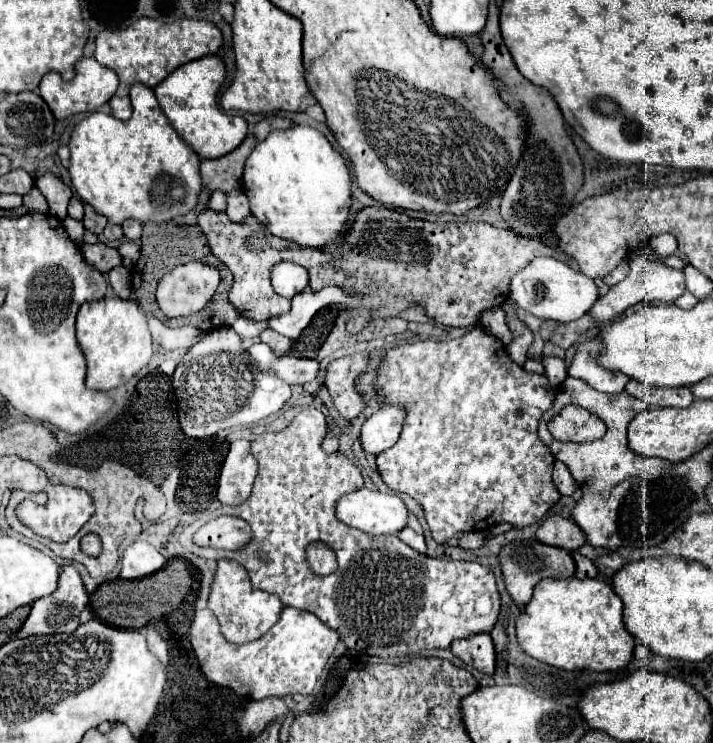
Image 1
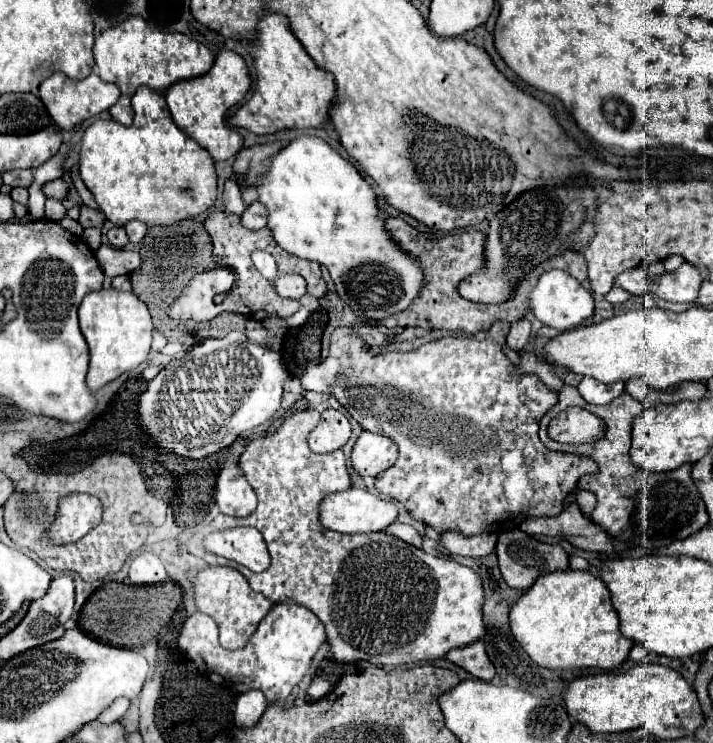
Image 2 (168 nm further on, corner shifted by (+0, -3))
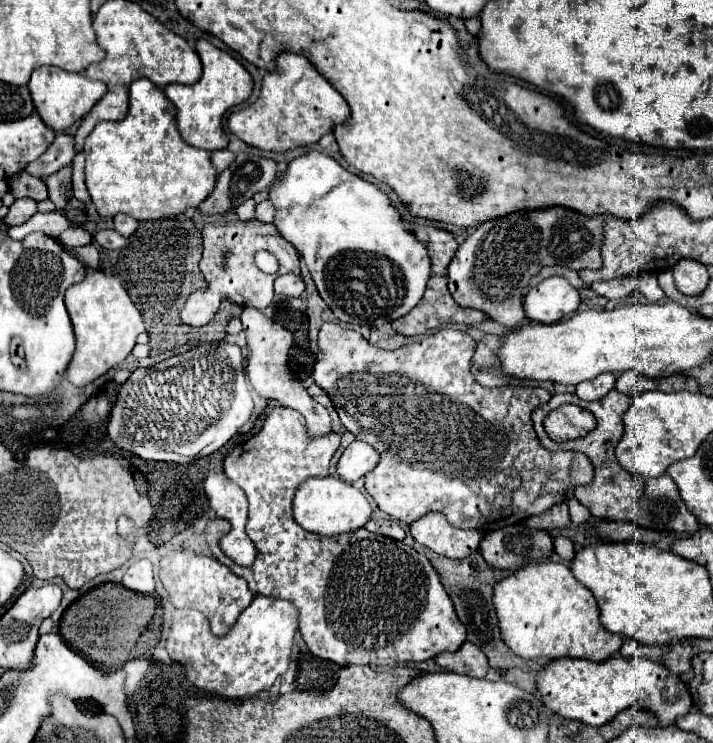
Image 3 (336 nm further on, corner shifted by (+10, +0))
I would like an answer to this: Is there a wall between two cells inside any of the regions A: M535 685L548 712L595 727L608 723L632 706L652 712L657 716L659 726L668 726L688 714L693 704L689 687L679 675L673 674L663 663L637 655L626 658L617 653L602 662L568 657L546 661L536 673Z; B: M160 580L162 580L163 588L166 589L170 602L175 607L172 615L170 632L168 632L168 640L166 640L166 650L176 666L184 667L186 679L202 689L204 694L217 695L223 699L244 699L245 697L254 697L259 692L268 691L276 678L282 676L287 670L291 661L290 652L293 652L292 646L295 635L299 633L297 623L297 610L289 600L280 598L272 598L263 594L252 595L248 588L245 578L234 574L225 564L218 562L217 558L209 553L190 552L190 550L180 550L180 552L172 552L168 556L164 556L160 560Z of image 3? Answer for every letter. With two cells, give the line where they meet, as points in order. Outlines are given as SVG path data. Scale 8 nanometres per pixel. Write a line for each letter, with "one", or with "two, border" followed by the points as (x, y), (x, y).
A: one
B: two, border (254, 595), (223, 635), (215, 634), (205, 617), (196, 609), (175, 609)

